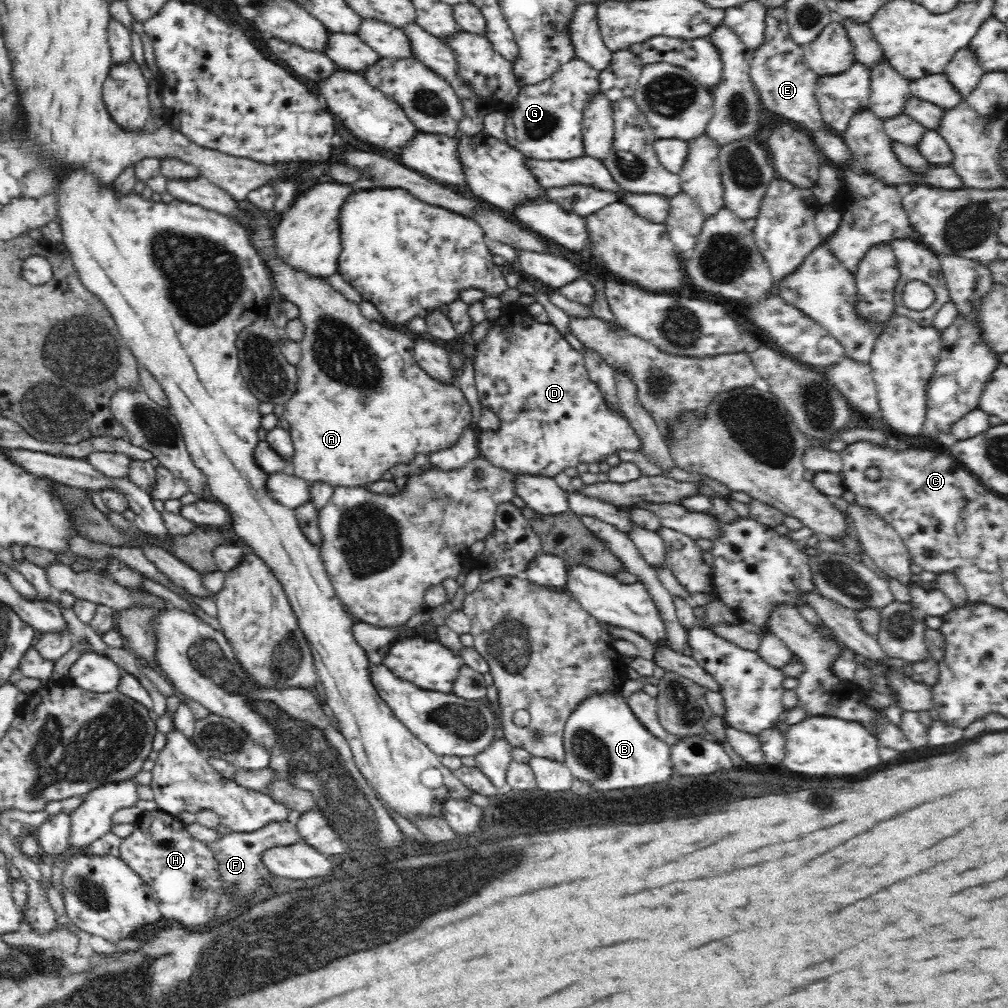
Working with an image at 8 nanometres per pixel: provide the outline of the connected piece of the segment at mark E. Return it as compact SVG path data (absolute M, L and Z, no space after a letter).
M784 8L767 11L765 31L764 44L754 51L749 70L749 77L759 92L762 104L769 110L810 130L823 156L836 166L841 166L847 159L845 144L840 135L830 132L821 123L820 111L815 99L815 86L819 82L819 76L806 66L801 44L791 39Z

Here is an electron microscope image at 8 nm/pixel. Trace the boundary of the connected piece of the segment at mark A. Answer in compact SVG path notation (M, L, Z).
M254 214L252 235L255 247L272 270L278 296L298 305L300 320L305 327L304 338L298 343L299 359L295 359L299 376L296 394L285 404L282 416L290 425L295 452L294 475L308 482L327 482L333 487L351 486L367 490L372 484L384 481L384 476L396 464L408 465L418 454L430 458L436 452L456 446L472 420L470 405L457 383L428 374L414 359L411 338L386 321L382 323L366 318L360 305L346 299L329 281L298 275L280 265L273 255L269 220L256 218Z

